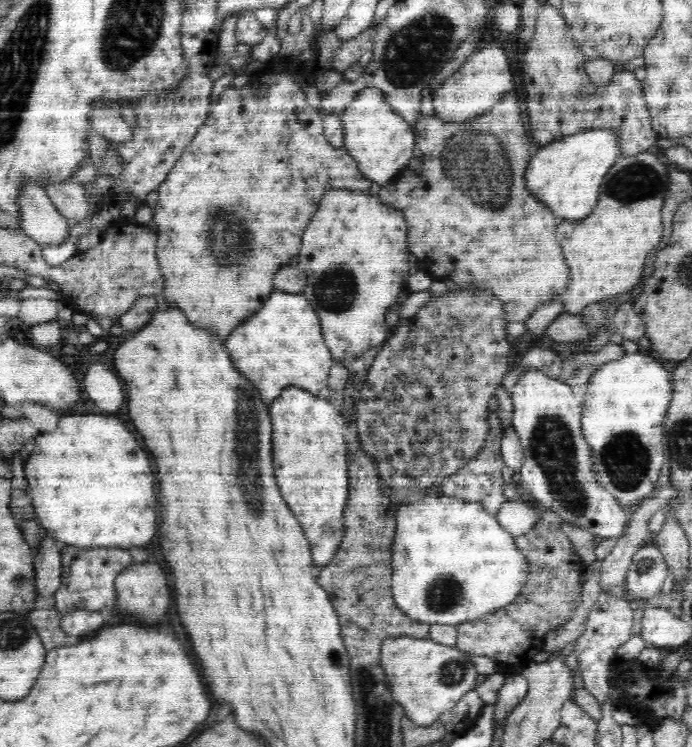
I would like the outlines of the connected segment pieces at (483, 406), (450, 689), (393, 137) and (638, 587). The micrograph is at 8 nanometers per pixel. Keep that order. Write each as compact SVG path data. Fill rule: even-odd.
M461 287L460 291L455 292L446 290L440 296L434 296L432 302L426 302L426 306L420 308L410 319L401 321L398 326L393 328L391 336L382 345L382 350L376 354L376 358L374 358L372 366L368 368L366 378L364 378L364 388L360 388L358 399L354 402L355 411L358 415L356 418L357 436L368 455L374 457L378 465L378 478L381 485L388 485L394 491L394 496L389 499L394 509L397 505L428 495L428 487L434 483L439 483L440 476L446 477L450 476L452 472L456 472L461 467L460 464L464 464L468 460L468 456L472 456L472 452L476 452L476 448L480 448L480 444L476 444L476 442L484 442L484 436L488 434L488 424L484 424L484 420L488 418L488 412L490 412L488 410L490 398L495 396L496 387L501 386L503 376L512 370L511 362L508 362L512 346L507 338L506 323L502 304L494 299L489 291L480 290L478 294L475 294L468 287Z
M410 636L392 637L383 640L380 656L381 668L392 688L392 696L402 704L406 716L418 726L430 726L439 716L452 710L465 692L478 685L478 672L470 661L470 653L455 646L444 646L430 638Z
M364 88L354 97L353 101L344 109L339 116L343 125L345 149L356 161L360 172L371 181L380 186L386 186L398 178L400 172L407 167L413 157L415 149L415 134L413 129L403 120L402 116L387 103L386 96L382 90L376 88Z
M650 542L642 545L625 574L625 596L629 596L626 600L633 604L659 594L668 572L657 546Z

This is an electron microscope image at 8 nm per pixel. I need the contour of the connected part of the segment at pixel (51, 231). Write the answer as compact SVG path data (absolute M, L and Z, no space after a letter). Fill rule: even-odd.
M28 182L22 190L20 214L22 230L41 246L60 246L70 236L70 221L56 209L46 192Z

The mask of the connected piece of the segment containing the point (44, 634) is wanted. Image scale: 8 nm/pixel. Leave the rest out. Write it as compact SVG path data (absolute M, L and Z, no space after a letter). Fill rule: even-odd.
M55 607L48 610L35 610L30 614L29 620L48 650L68 644L68 635L61 629L62 617L63 614Z

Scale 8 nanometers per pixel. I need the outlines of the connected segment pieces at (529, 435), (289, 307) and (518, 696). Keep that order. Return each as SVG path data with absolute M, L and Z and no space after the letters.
M528 369L518 378L510 393L514 428L506 428L502 437L504 465L520 470L527 491L540 504L547 505L576 527L602 538L622 537L627 531L628 512L593 476L593 454L581 431L583 405L572 387L560 378L552 378L536 369Z
M274 290L264 306L247 320L248 324L240 324L225 340L225 350L240 374L258 388L266 406L270 406L286 386L298 386L314 395L328 386L326 380L334 359L324 342L320 319L303 293Z
M508 674L505 683L497 692L496 703L496 714L494 714L494 719L496 719L496 724L494 724L494 730L498 724L504 722L504 717L507 712L510 712L513 706L524 700L527 695L528 690L528 680L518 674Z

